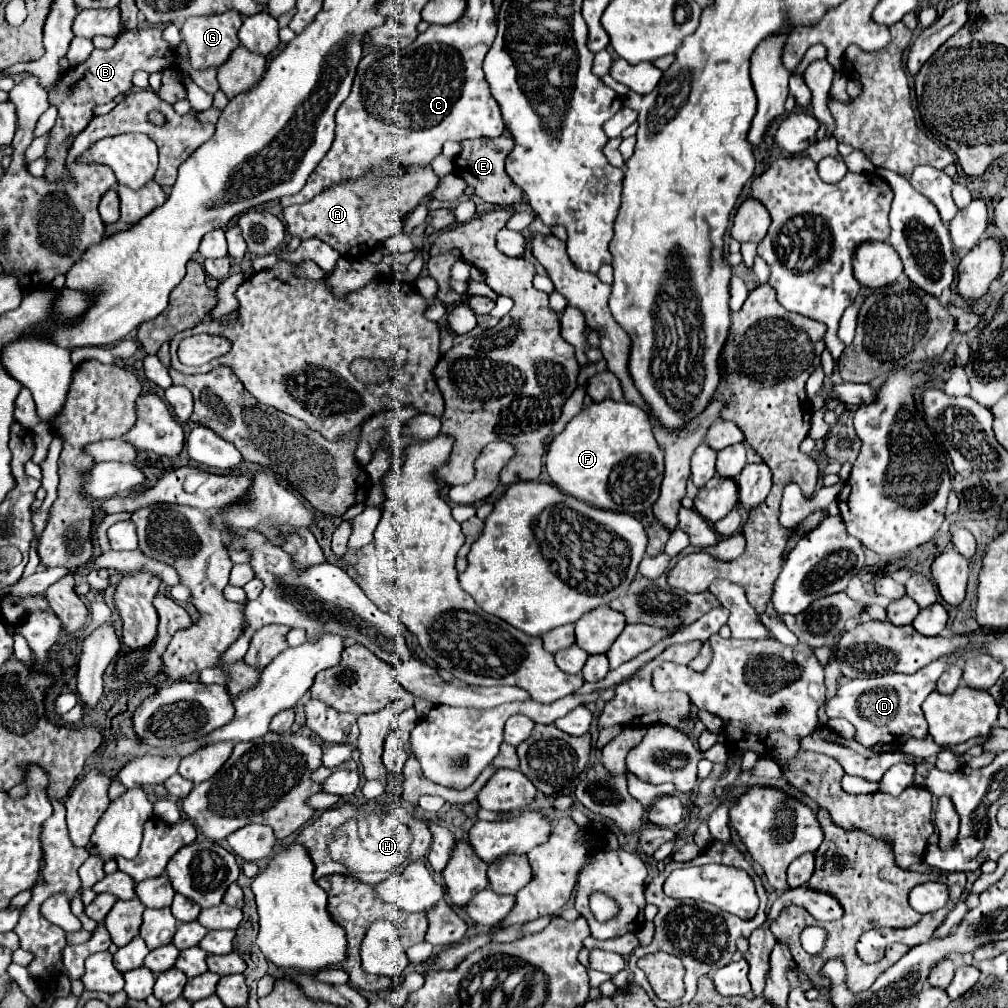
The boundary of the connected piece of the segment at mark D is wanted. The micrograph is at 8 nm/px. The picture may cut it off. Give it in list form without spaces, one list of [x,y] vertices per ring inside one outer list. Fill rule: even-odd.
[[[948,655],[948,659],[936,659],[936,663],[930,663],[928,667],[922,667],[914,675],[882,675],[872,679],[852,679],[846,685],[842,685],[836,695],[826,703],[826,715],[830,719],[842,717],[848,719],[856,729],[856,741],[864,747],[872,745],[902,745],[910,737],[926,737],[928,735],[928,723],[922,713],[924,699],[936,689],[936,681],[942,675],[942,671],[964,659],[964,655]]]

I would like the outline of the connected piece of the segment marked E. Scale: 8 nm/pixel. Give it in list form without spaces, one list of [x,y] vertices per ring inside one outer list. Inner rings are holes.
[[[496,137],[496,139],[472,139],[462,143],[462,153],[454,159],[454,173],[460,175],[472,189],[474,193],[492,205],[516,205],[522,199],[522,191],[514,187],[510,177],[504,171],[504,159],[512,149],[512,139],[510,137]]]

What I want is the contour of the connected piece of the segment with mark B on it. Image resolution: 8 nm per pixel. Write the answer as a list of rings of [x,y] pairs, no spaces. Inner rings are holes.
[[[136,27],[134,31],[120,31],[116,37],[116,45],[110,49],[94,49],[90,57],[76,65],[76,69],[68,69],[64,73],[64,79],[56,83],[52,91],[48,91],[48,103],[58,109],[58,119],[54,127],[50,129],[50,139],[44,157],[50,157],[50,165],[46,165],[44,171],[44,181],[48,183],[62,183],[62,181],[72,181],[66,169],[66,157],[70,151],[70,143],[66,141],[68,137],[76,137],[82,133],[88,123],[92,121],[92,111],[98,105],[104,105],[112,101],[118,93],[128,93],[132,89],[132,77],[136,71],[146,71],[146,73],[164,73],[166,69],[186,69],[192,77],[192,81],[202,87],[208,93],[218,91],[218,81],[216,81],[216,67],[208,67],[208,71],[192,71],[188,67],[188,51],[184,45],[172,47],[164,37],[158,27]]]

